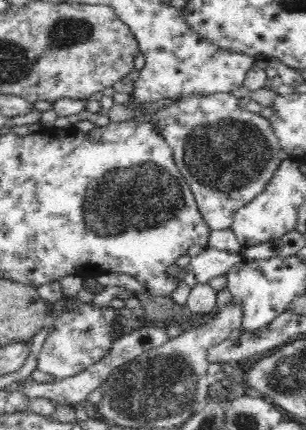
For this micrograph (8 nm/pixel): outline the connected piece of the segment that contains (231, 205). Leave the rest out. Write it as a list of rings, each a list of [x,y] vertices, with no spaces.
[[[231,92],[181,96],[156,113],[134,99],[128,107],[141,113],[137,121],[160,126],[159,132],[173,150],[175,163],[212,231],[231,228],[235,213],[265,191],[284,158],[271,120],[239,108],[239,98]]]

